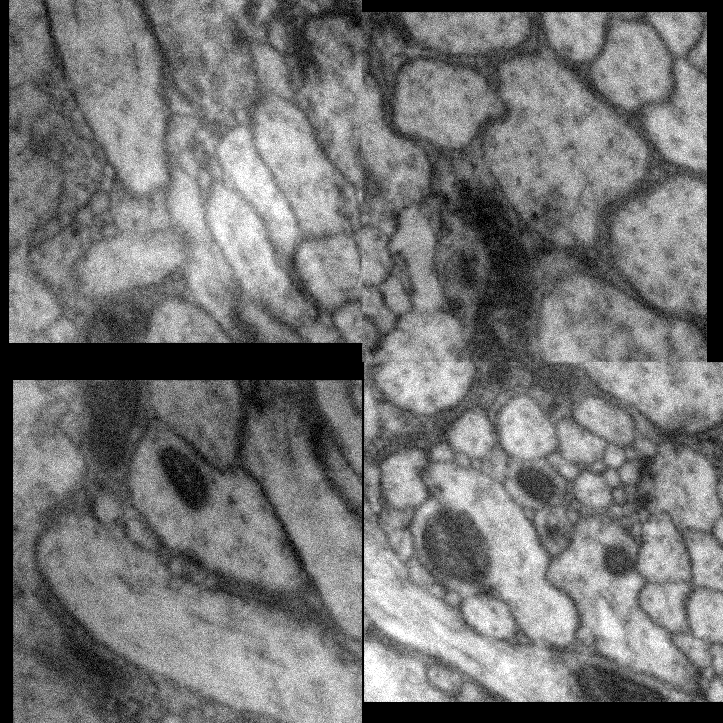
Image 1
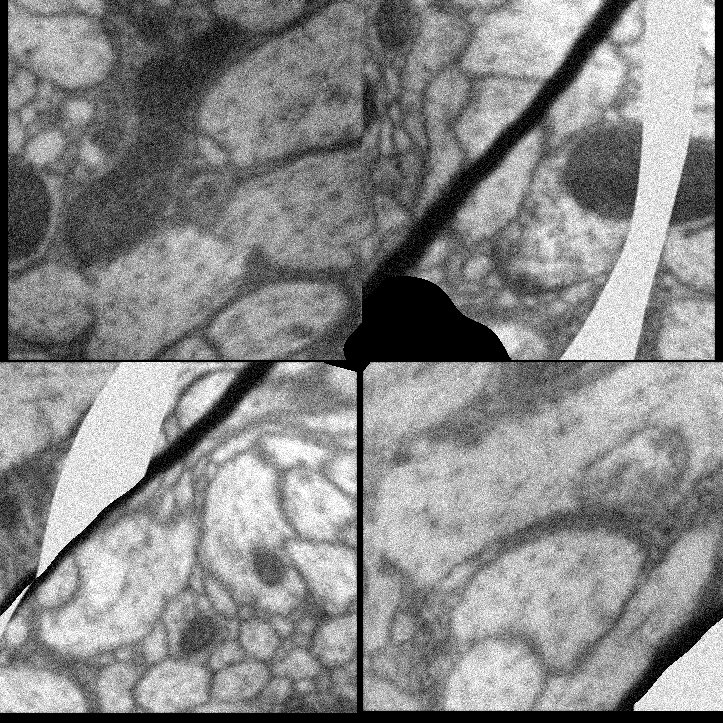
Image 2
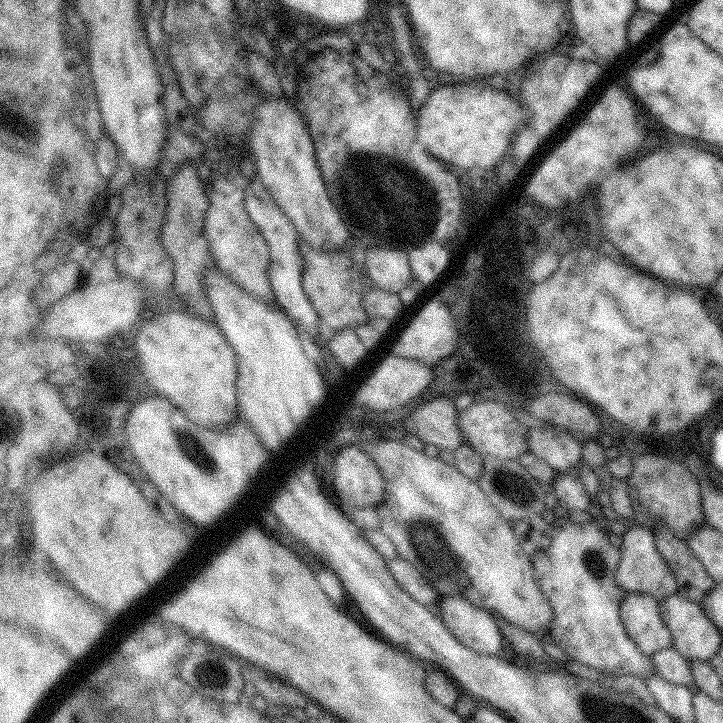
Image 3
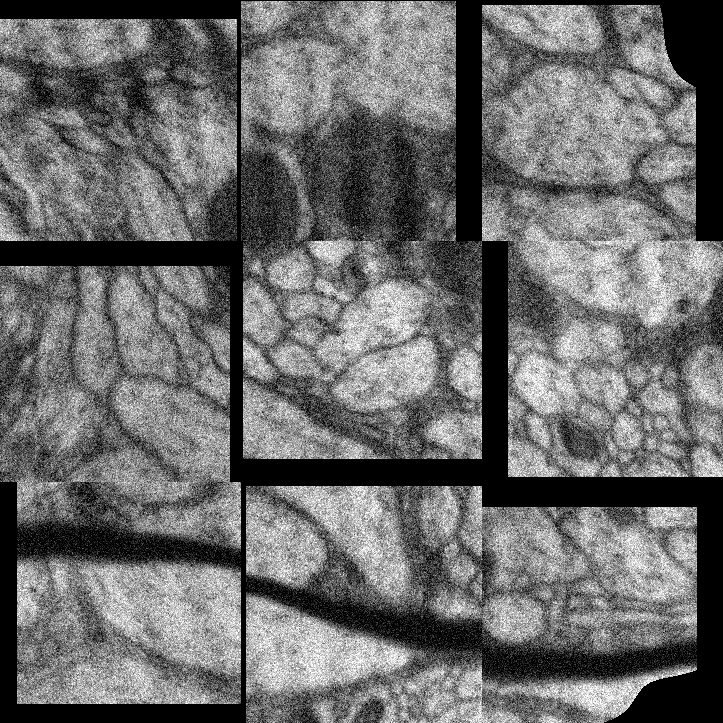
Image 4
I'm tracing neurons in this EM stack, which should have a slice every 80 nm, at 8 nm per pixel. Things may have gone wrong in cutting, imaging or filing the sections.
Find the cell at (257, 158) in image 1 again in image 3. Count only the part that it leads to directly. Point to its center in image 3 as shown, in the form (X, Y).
(283, 236)

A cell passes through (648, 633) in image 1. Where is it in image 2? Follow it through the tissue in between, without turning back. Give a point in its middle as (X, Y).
(243, 548)

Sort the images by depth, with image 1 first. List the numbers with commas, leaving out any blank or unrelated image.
1, 3, 4, 2

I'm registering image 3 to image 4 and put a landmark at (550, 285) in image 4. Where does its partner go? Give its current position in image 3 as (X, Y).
(534, 350)

